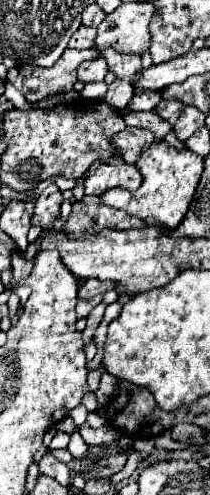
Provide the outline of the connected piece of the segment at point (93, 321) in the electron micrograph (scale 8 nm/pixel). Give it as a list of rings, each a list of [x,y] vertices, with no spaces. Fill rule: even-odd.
[[[99,303],[99,305],[89,313],[89,317],[87,317],[87,327],[85,327],[85,331],[83,331],[85,343],[91,341],[95,329],[99,327],[99,323],[101,323],[101,319],[103,319],[103,313],[105,313],[105,307],[107,307],[107,303]]]

